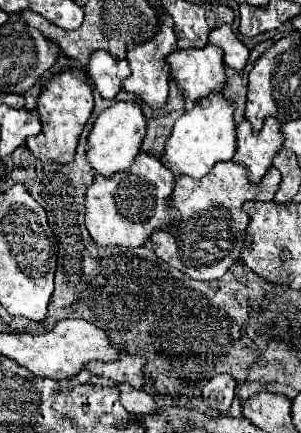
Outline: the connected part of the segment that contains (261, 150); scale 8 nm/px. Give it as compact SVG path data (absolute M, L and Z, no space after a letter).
M245 119L237 127L237 153L233 161L247 165L249 181L259 183L265 171L271 167L273 155L283 147L285 135L281 135L279 119L265 119L259 133L251 131L251 123Z

